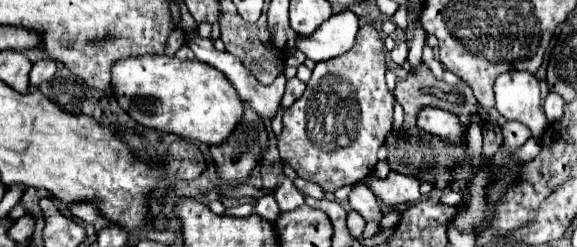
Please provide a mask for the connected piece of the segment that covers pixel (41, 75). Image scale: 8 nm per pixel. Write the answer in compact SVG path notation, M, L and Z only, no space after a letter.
M42 58L38 60L34 66L32 66L32 72L30 72L30 90L36 90L38 84L50 80L56 72L56 62L50 60L50 58Z

